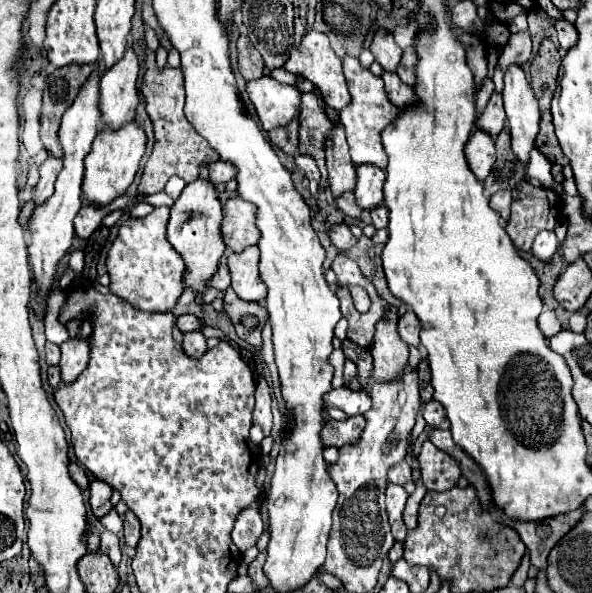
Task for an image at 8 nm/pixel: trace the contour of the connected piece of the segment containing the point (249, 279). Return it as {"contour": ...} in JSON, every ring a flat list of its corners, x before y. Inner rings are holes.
{"contour":[[249,246,239,254,231,254,227,258,229,270,231,270,231,286,237,292,239,298,249,302,265,304,267,288,259,276,257,264,259,264,259,248]]}

